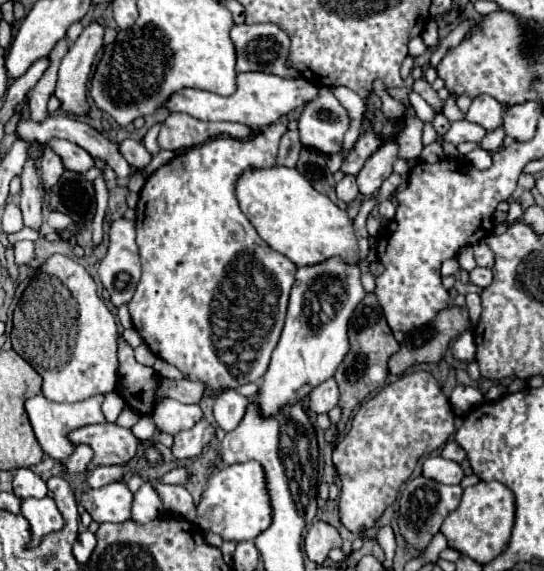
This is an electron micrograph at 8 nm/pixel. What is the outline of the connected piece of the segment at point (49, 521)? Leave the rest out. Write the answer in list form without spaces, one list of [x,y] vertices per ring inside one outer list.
[[[52,497],[44,499],[24,499],[22,501],[22,515],[30,521],[32,541],[30,545],[36,547],[40,541],[54,531],[60,531],[64,527],[64,515],[56,507],[56,501]]]

